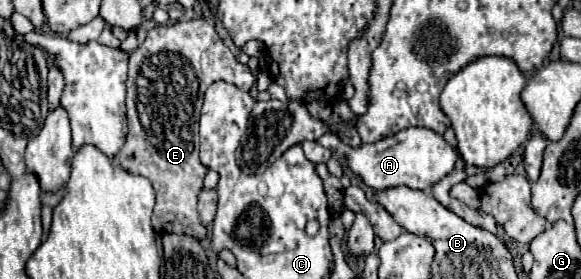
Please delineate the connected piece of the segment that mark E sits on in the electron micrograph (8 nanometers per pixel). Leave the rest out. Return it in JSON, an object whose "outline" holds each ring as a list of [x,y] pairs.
{"outline":[[[205,18],[179,20],[169,26],[159,26],[147,32],[147,38],[129,58],[129,78],[127,78],[127,140],[119,154],[115,156],[123,168],[135,174],[143,174],[153,182],[157,192],[157,204],[153,210],[155,232],[175,232],[187,234],[197,240],[207,236],[207,228],[199,222],[197,214],[197,194],[203,188],[203,178],[207,168],[199,164],[199,112],[203,104],[205,90],[215,80],[227,80],[239,88],[253,88],[255,76],[247,64],[241,64],[235,54],[225,46],[215,26]]]}

